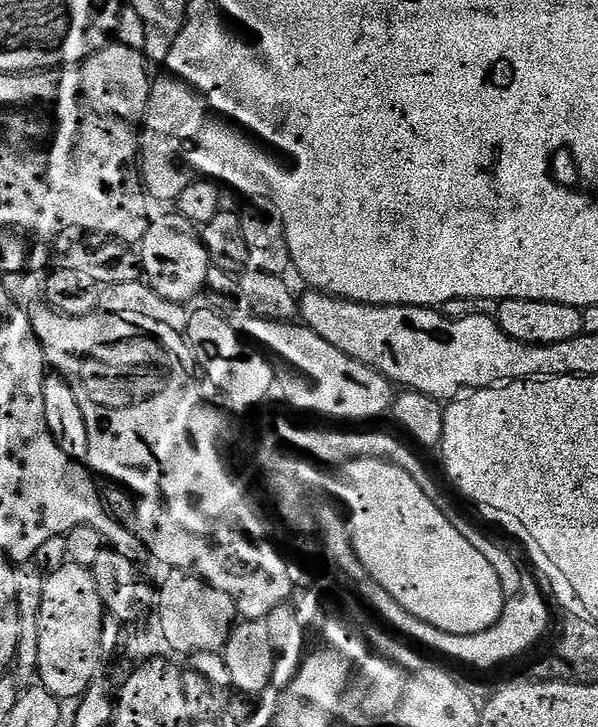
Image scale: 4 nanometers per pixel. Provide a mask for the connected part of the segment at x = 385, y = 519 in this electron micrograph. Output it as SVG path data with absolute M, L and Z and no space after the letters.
M346 460L335 469L332 492L344 503L346 527L362 566L398 605L430 626L452 635L474 635L494 626L503 614L506 597L502 581L485 555L478 553L465 536L448 522L426 498L426 490L406 470L386 460Z

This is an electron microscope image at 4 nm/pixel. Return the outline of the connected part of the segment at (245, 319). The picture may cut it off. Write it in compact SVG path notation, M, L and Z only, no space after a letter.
M240 314L234 327L245 340L263 350L274 361L278 388L296 408L321 412L324 416L345 416L348 420L368 420L387 413L394 403L394 385L372 368L334 350L326 338L318 338L300 322L267 320L261 316Z

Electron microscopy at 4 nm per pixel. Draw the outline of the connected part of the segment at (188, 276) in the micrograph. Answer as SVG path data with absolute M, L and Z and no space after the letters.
M179 214L160 216L151 221L146 234L138 245L138 259L143 279L162 298L184 306L187 300L203 293L208 279L208 255L206 246L200 240L197 225L191 224Z

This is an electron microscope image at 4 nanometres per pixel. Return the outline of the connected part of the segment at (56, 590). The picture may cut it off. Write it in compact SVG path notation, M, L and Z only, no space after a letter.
M69 563L62 570L54 570L44 577L42 590L42 610L38 618L38 684L50 690L54 698L61 702L76 702L93 687L96 671L102 661L102 630L105 618L104 603L98 594L98 586L94 582L94 574L90 568L83 568Z

